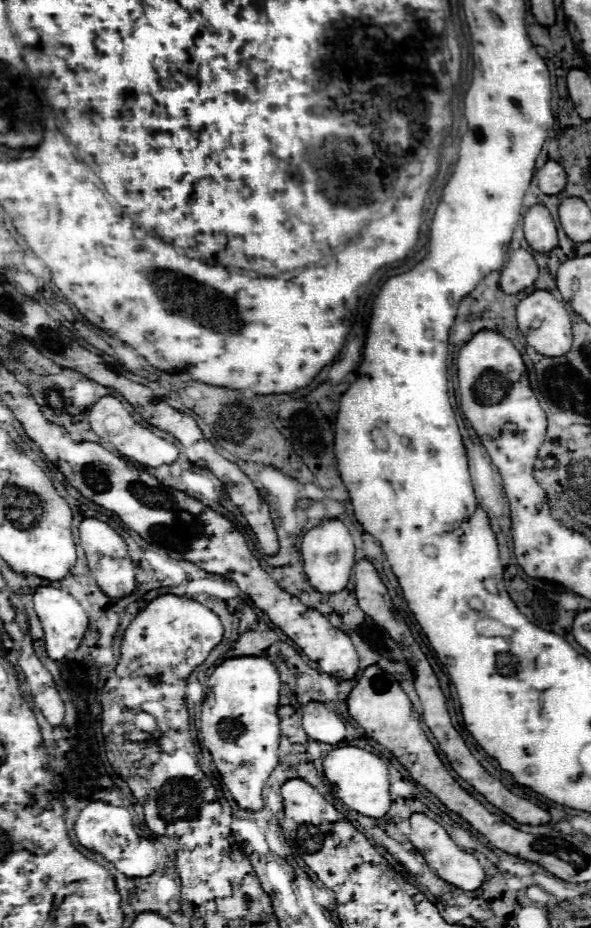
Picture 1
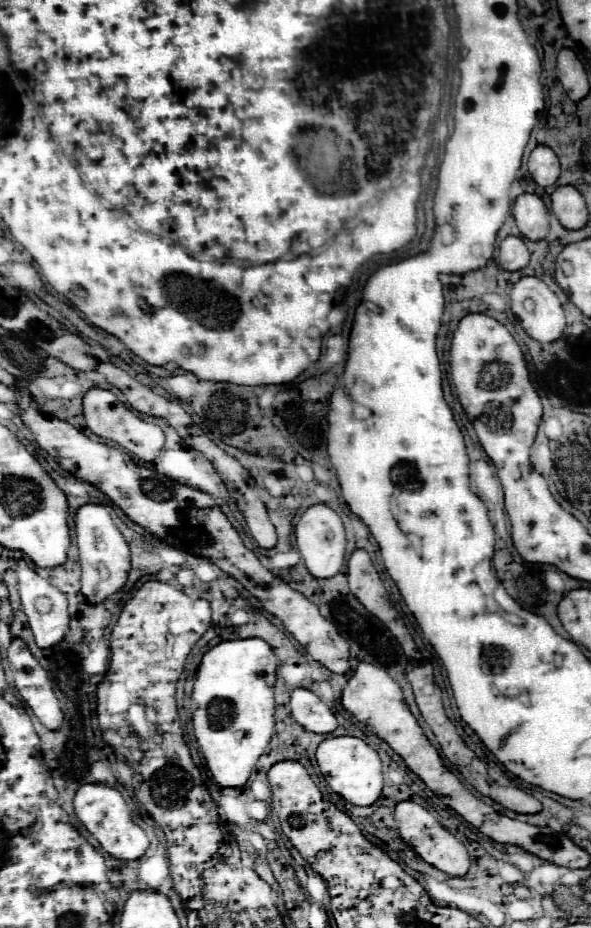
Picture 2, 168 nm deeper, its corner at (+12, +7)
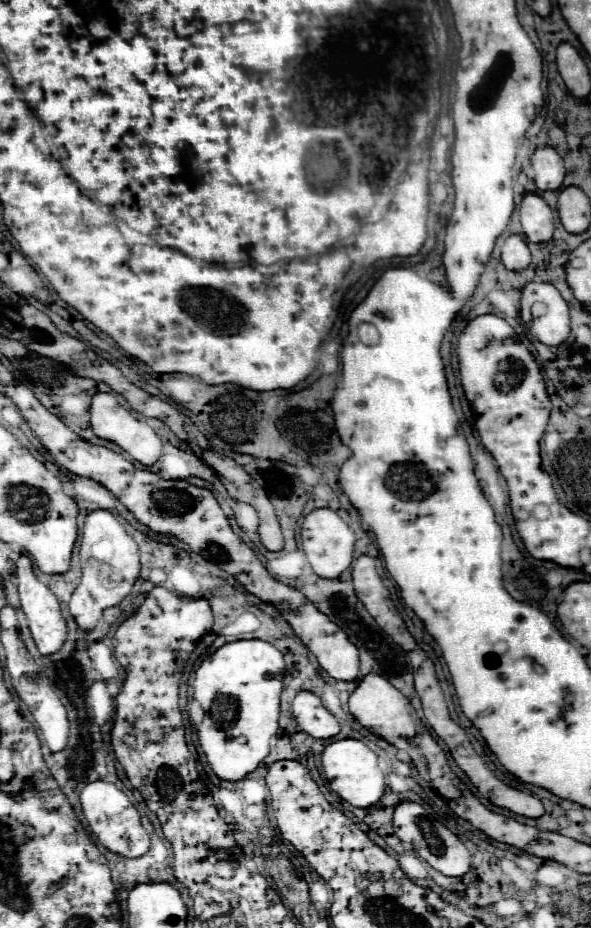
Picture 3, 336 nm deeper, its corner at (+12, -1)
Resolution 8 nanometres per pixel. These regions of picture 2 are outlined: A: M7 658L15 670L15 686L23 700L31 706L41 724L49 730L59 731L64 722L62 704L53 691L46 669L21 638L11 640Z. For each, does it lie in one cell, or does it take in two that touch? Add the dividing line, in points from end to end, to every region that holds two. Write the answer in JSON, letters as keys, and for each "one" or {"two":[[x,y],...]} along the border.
{"A":"one"}

